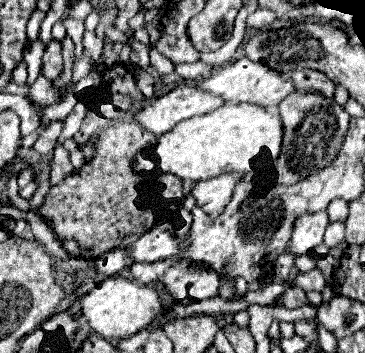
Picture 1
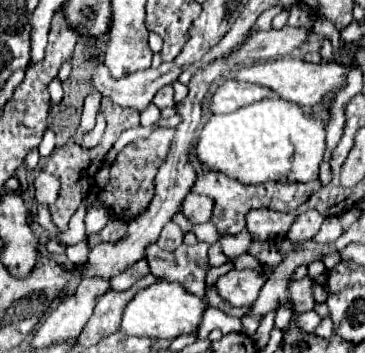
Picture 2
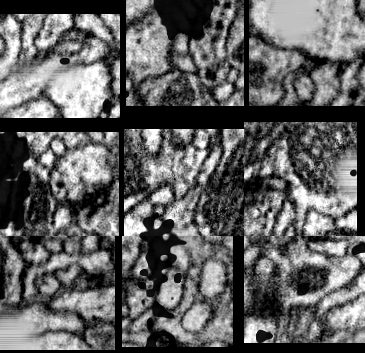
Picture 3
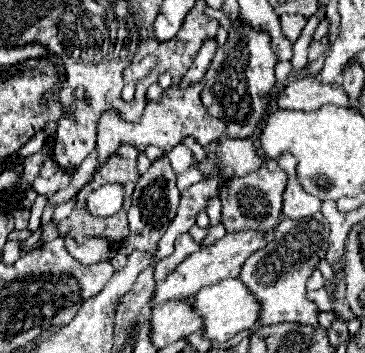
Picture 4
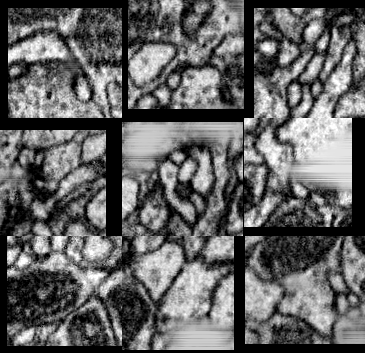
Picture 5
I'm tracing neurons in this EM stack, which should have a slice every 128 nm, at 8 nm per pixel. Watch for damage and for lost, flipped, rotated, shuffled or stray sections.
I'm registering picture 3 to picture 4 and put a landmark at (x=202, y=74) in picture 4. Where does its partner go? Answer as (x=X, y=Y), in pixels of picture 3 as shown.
(x=204, y=203)

